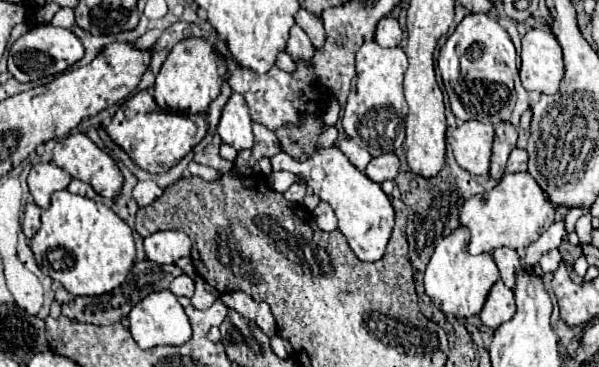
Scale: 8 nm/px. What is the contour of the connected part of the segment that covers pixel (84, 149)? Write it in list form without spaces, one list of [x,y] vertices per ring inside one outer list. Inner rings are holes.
[[[75,133],[75,135],[67,135],[65,139],[59,139],[55,149],[53,149],[53,161],[65,169],[73,179],[79,179],[79,181],[85,181],[89,183],[99,195],[107,197],[107,199],[115,199],[121,185],[123,185],[123,175],[121,171],[117,169],[115,161],[103,153],[87,135],[83,133]]]

